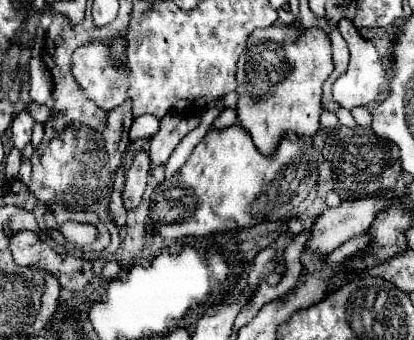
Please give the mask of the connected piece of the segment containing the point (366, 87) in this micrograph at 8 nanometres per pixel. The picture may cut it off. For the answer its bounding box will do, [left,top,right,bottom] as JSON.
[331,18,389,110]

